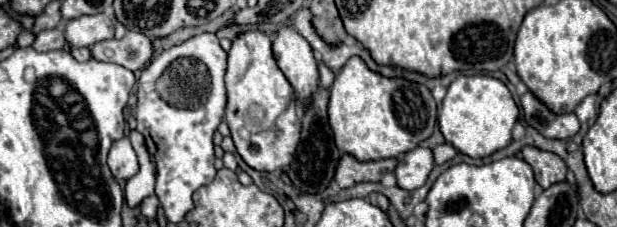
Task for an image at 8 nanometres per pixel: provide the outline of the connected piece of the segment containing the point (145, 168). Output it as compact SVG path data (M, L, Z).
M129 131L129 139L131 145L139 157L139 173L133 175L127 183L125 183L125 201L127 205L139 207L139 203L147 197L151 197L155 193L155 179L157 179L157 169L155 169L155 161L151 159L147 147L145 147L145 139L139 131Z

